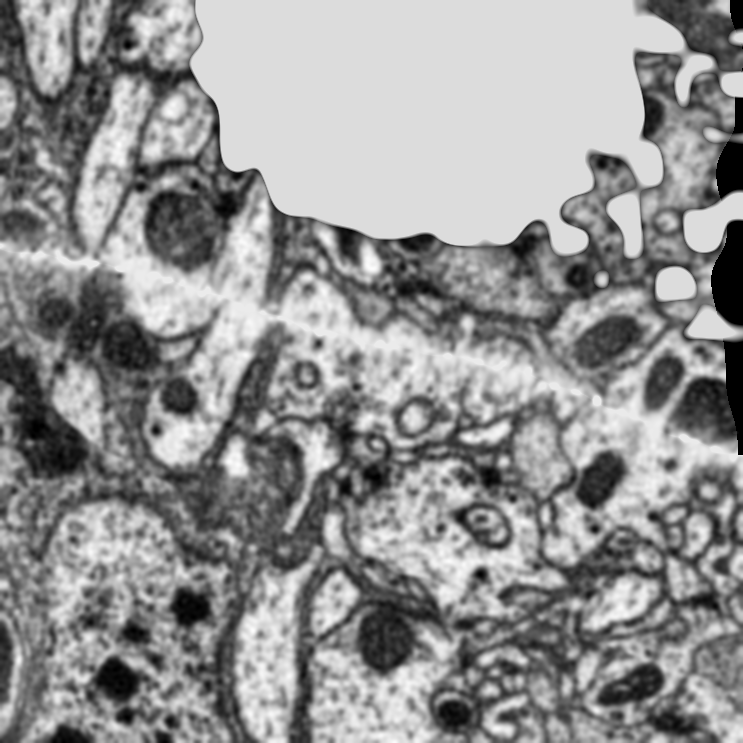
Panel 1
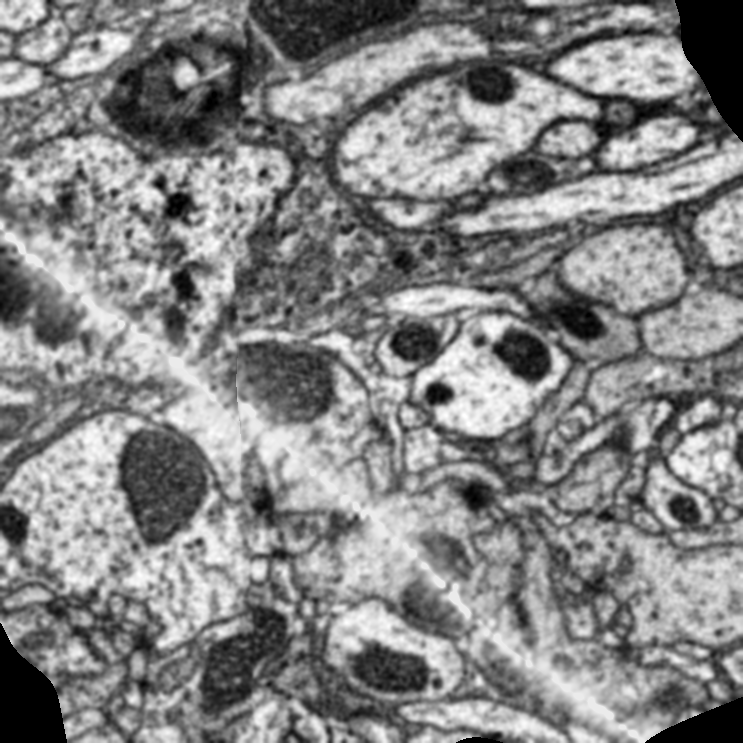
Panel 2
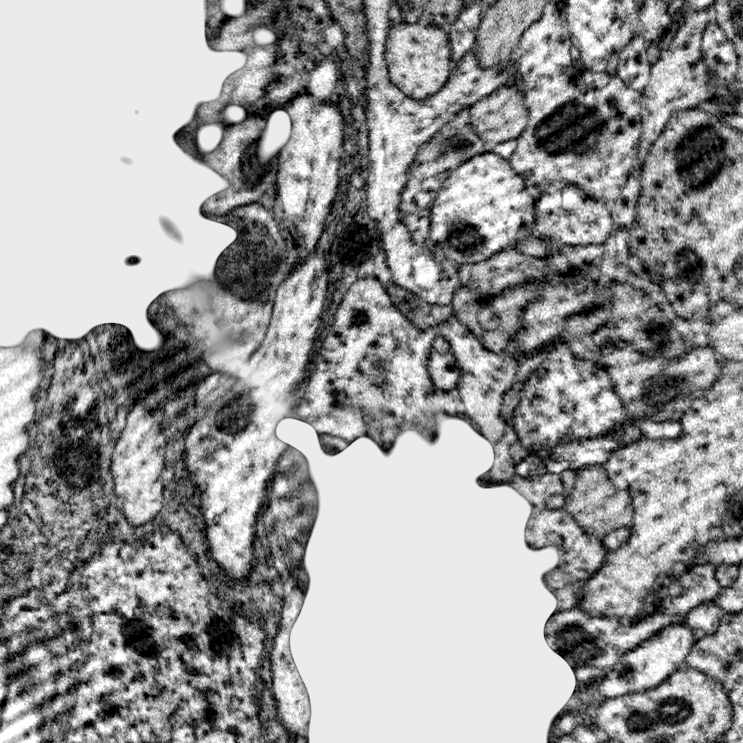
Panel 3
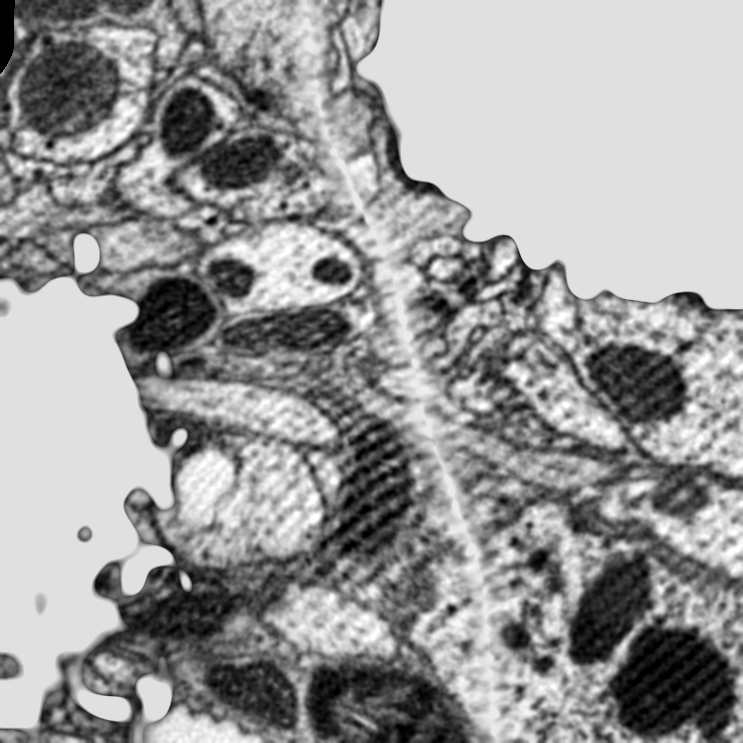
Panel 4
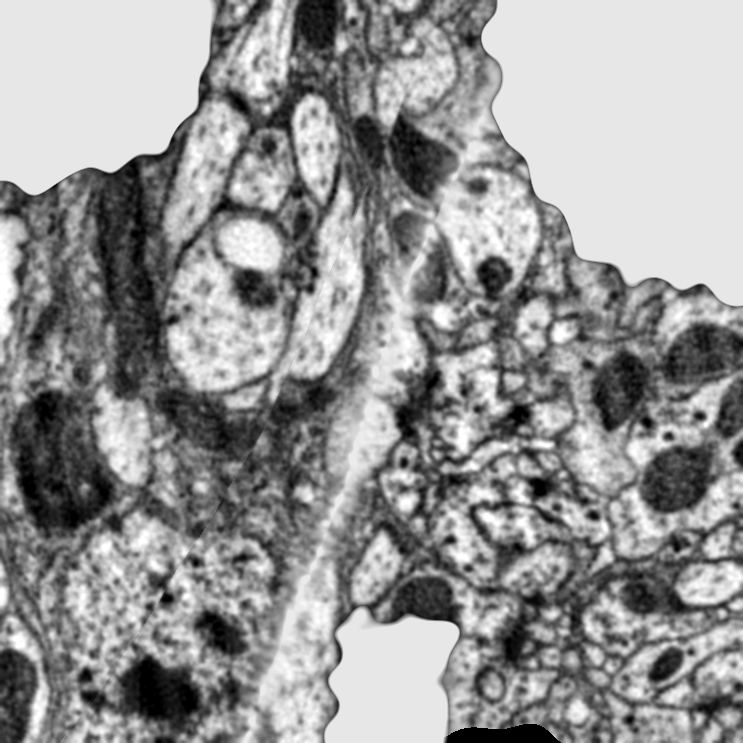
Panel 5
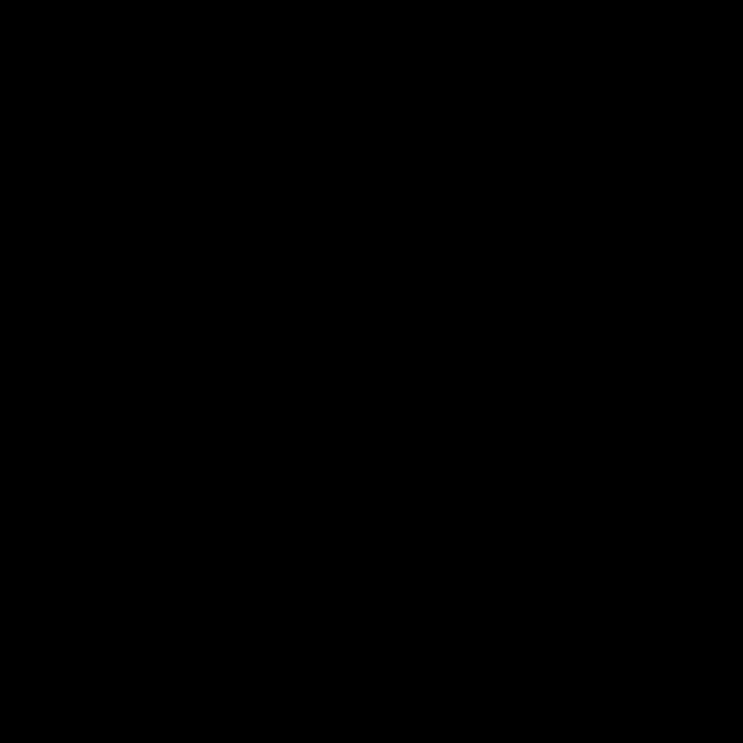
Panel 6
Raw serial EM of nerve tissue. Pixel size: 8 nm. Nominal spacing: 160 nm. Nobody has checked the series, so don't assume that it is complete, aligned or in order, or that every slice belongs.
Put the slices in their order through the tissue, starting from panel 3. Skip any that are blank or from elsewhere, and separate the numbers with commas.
3, 1, 5, 4, 2

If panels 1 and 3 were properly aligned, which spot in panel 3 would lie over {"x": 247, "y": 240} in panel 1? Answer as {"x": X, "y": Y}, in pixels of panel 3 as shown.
{"x": 309, "y": 268}

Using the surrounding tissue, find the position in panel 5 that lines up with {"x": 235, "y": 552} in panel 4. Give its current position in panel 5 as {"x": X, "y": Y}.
{"x": 184, "y": 289}

